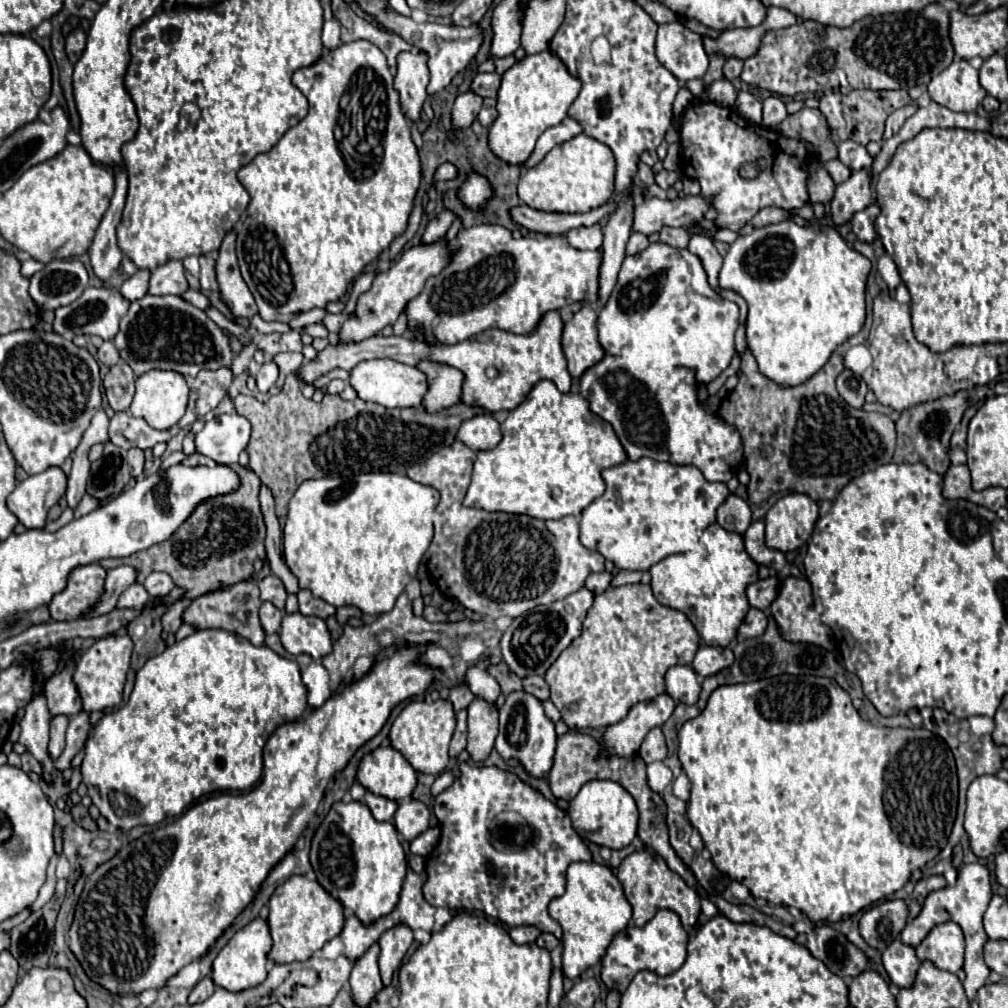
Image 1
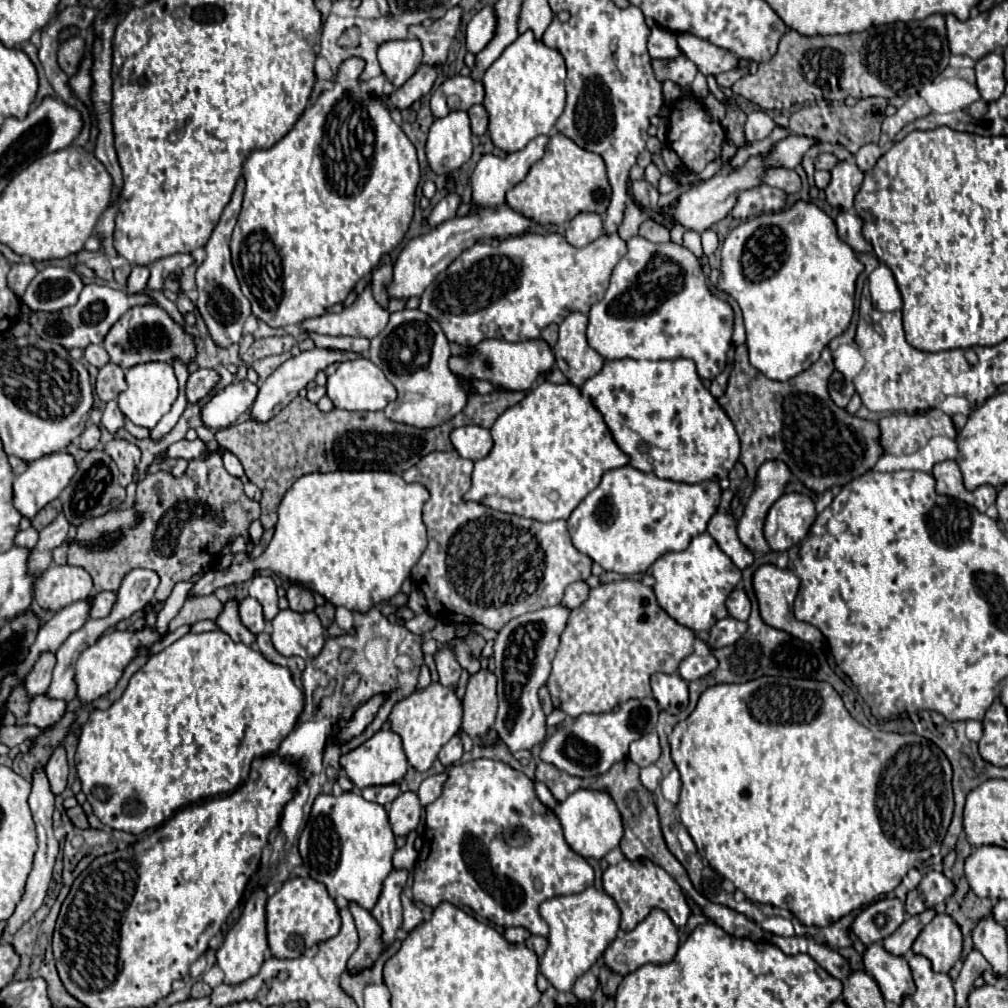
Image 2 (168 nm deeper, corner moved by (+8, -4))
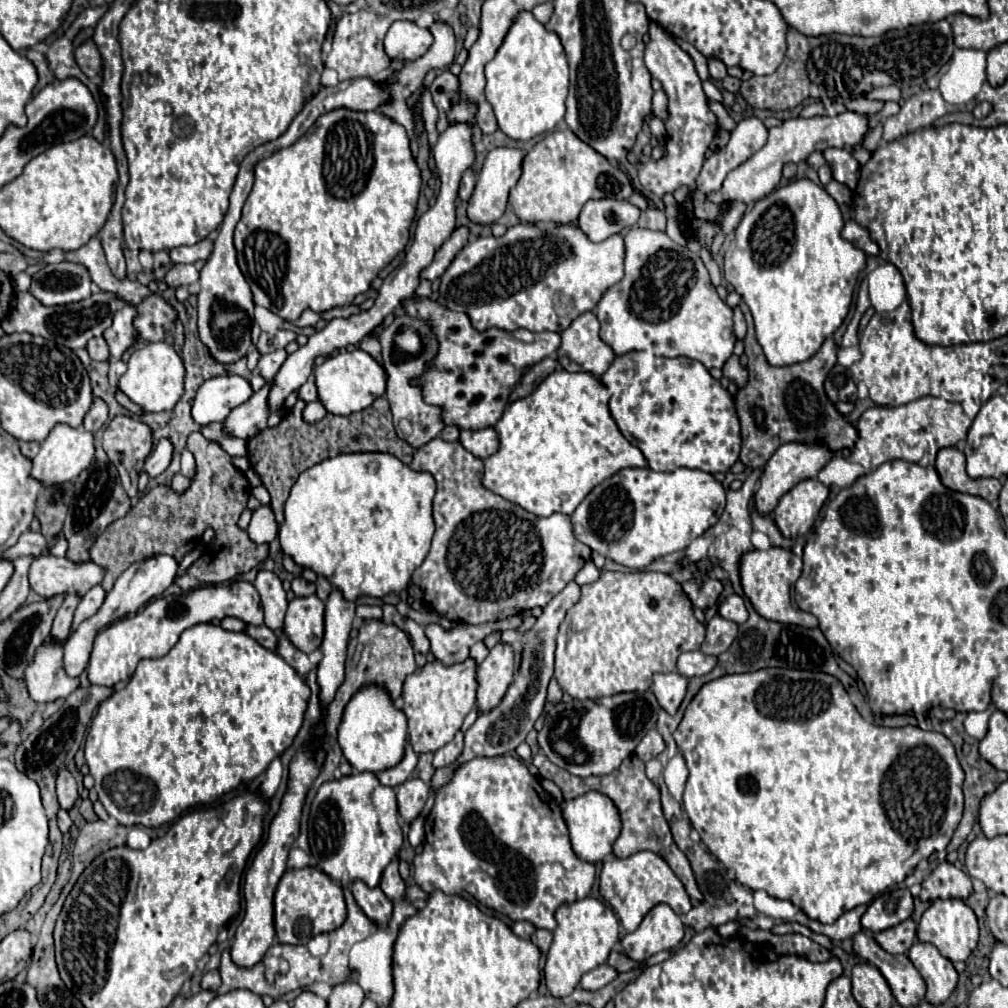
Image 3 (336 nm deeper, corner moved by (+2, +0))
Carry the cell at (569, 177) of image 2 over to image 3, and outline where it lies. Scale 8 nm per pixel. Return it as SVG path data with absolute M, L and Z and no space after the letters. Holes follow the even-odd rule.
M563 129L547 133L523 157L521 177L509 193L509 203L513 213L525 223L551 221L565 225L577 221L581 207L589 199L629 199L631 193L631 181L617 165L611 165L571 129Z

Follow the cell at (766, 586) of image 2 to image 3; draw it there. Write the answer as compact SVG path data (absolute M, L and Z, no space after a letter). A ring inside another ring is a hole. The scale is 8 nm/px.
M771 547L767 551L753 549L741 555L739 561L739 577L745 595L749 597L751 605L755 611L771 621L779 623L791 623L791 625L801 625L801 627L817 627L817 619L811 613L801 611L797 605L791 603L791 585L793 581L799 579L802 573L803 561L797 557L793 551L783 549L783 547Z

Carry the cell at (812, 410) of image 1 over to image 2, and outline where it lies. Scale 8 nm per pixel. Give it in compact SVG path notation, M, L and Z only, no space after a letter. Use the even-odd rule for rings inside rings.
M745 345L735 349L735 363L729 375L729 385L719 405L735 425L741 439L739 461L753 481L765 461L783 461L793 477L815 493L825 493L833 487L843 487L865 475L885 453L881 447L881 429L875 421L859 419L837 407L827 391L827 381L833 373L833 357L823 349L817 363L797 377L777 383L761 375L749 363Z

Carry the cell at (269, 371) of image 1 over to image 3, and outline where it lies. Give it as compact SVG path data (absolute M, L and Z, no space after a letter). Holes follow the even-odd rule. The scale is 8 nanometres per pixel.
M239 375L213 377L197 389L191 417L197 425L221 423L231 413L231 409L245 403L251 395L253 389L249 381Z

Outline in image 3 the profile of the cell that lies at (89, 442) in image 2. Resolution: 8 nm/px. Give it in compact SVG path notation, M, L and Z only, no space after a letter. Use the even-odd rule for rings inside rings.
M95 397L91 409L87 411L87 415L83 419L83 429L95 433L105 425L105 421L107 421L107 403L103 399Z

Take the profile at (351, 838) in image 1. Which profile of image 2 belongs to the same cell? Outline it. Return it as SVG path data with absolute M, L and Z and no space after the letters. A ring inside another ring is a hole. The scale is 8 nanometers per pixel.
M357 791L335 795L319 795L313 803L309 821L299 837L299 853L303 857L303 865L309 869L311 879L323 883L331 897L345 897L349 903L357 903L359 907L371 911L381 895L383 881L393 871L391 857L395 853L395 835L387 821L387 811L377 807L377 803L365 801Z

